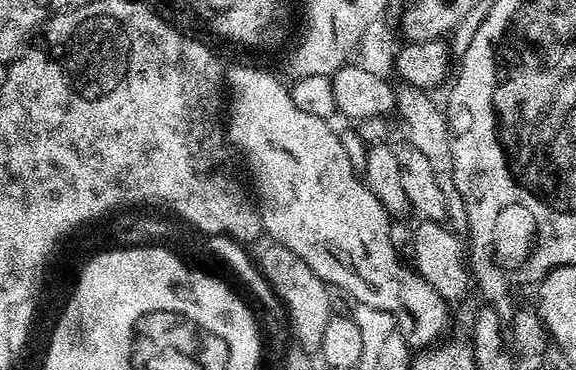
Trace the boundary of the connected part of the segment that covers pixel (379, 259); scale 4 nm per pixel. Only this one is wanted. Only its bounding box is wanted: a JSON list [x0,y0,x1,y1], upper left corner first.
[227,66,450,350]

